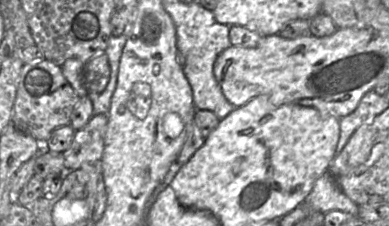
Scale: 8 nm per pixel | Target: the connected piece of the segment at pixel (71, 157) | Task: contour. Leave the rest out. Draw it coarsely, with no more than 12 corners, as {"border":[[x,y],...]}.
{"border":[[94,114],[62,152],[62,179],[101,160],[108,114]]}

